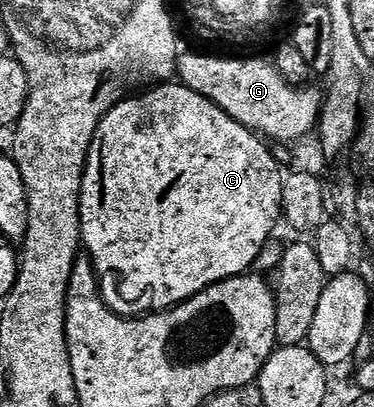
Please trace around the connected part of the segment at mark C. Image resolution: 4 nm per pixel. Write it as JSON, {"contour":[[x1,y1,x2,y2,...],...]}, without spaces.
{"contour":[[173,84,154,85,108,110,101,117,101,123,98,124,93,137,96,152,89,153,85,161,81,181,81,245,97,271,97,284,102,300,113,313,121,315,122,318,135,318,158,310,167,310,170,306,177,306,191,296,203,292,208,286,246,273,252,267,249,265,260,256,265,241,272,236,273,229,282,217,282,175,277,174,277,162,268,150,270,147,243,124,231,120,231,116,211,104,211,100,199,96,199,92,180,84,169,85]]}

